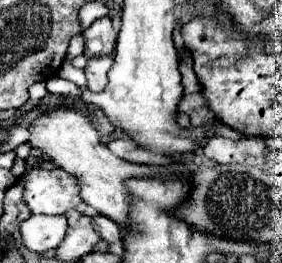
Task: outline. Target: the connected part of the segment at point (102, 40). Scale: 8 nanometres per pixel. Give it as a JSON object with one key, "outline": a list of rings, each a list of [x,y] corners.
{"outline":[[[109,17],[97,19],[89,29],[83,31],[83,37],[85,37],[85,55],[87,57],[113,55],[117,33],[111,27],[111,19]]]}

